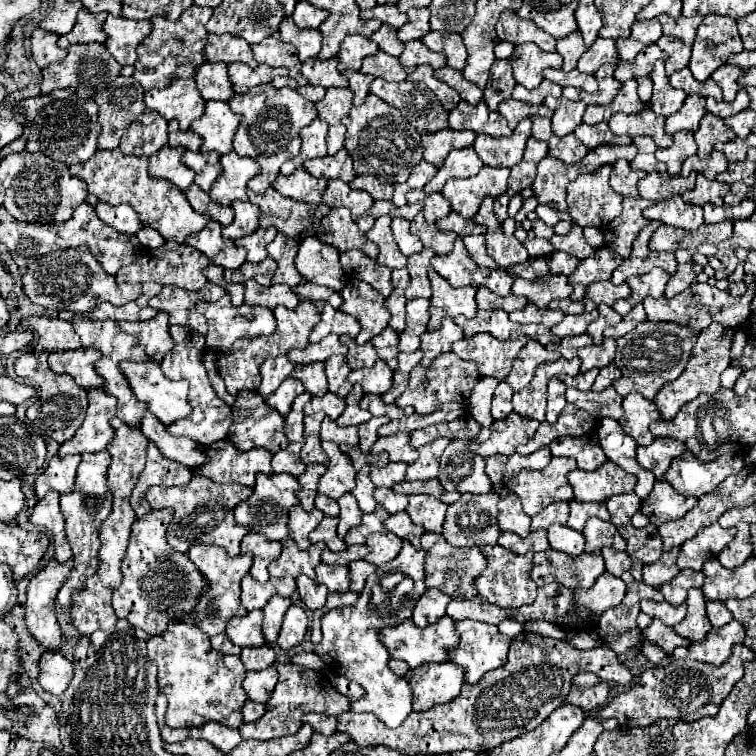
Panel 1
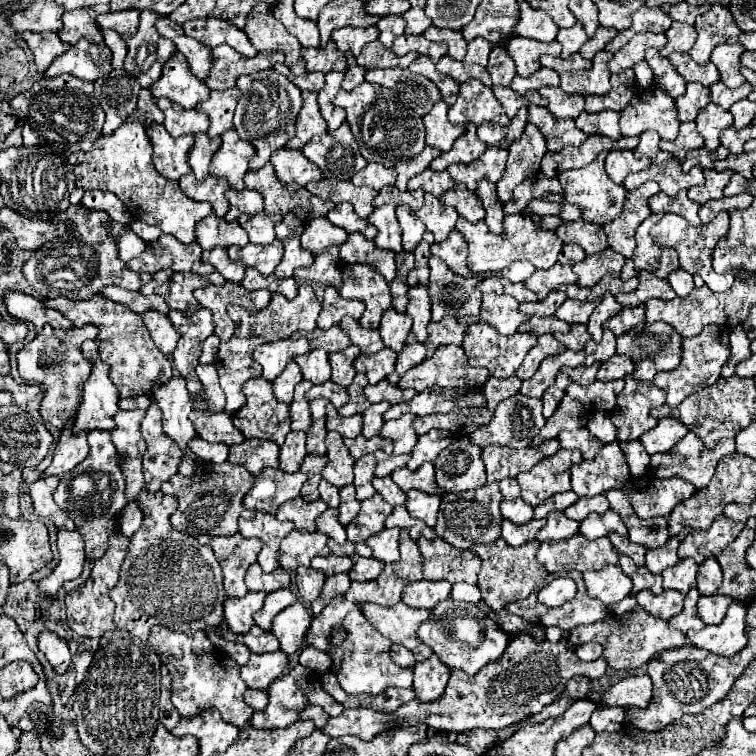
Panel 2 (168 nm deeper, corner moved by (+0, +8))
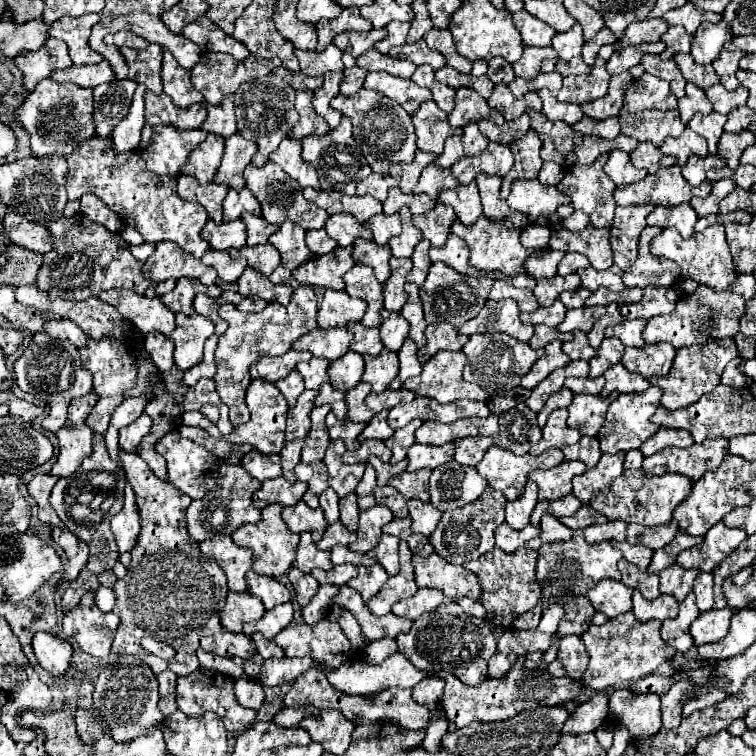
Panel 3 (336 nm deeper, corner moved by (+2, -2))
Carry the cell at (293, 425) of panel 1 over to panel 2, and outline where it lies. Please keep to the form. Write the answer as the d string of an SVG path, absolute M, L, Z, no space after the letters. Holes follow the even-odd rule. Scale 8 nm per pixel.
M302 380L296 386L294 392L294 402L290 404L290 416L292 416L292 430L308 430L312 424L312 416L310 416L310 406L306 400L306 392L312 388L312 382Z

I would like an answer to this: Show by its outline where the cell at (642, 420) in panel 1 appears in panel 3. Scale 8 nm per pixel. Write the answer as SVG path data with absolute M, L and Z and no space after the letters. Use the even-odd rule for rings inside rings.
M648 388L646 392L640 394L620 394L608 408L606 412L606 422L602 426L602 430L598 432L598 442L602 452L608 454L616 454L616 452L628 452L634 448L640 448L640 444L644 440L648 440L650 436L654 436L658 432L660 426L650 422L650 416L656 412L656 408L660 406L660 396L662 392L658 392L658 388Z

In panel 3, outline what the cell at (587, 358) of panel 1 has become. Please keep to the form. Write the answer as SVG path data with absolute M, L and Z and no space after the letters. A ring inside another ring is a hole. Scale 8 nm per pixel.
M604 338L602 344L600 344L600 348L598 348L598 354L590 360L590 378L598 378L608 368L612 368L614 364L618 364L620 358L622 358L622 352L624 352L624 346L622 346L620 340Z

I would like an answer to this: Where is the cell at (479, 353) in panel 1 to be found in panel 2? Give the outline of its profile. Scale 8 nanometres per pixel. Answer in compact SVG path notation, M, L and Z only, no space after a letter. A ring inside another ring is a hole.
M478 322L478 324L470 324L462 342L462 348L466 352L466 358L470 362L470 366L482 366L486 368L494 378L510 378L514 376L514 372L520 368L524 356L528 354L528 350L536 346L536 336L534 334L522 334L516 332L514 336L504 336L500 332L496 332L494 326L488 326L486 322Z

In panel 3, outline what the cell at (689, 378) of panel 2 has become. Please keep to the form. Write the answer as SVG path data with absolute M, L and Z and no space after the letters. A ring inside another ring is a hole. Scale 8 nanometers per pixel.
M708 338L706 344L694 344L694 346L680 348L680 350L676 352L672 370L670 370L666 376L652 378L650 384L664 390L662 406L664 406L666 410L686 408L686 406L694 404L702 394L712 392L712 390L720 384L720 374L722 374L722 370L724 370L726 364L728 364L730 360L734 360L736 356L738 356L738 350L736 350L736 344L734 344L732 338L722 338L722 340Z

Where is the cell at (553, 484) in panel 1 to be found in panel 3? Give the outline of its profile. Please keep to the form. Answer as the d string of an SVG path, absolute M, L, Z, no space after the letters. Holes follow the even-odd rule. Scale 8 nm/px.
M564 460L556 468L548 470L534 470L530 472L528 480L538 484L538 500L552 502L568 496L572 492L572 478L576 474L584 474L586 464L578 460Z

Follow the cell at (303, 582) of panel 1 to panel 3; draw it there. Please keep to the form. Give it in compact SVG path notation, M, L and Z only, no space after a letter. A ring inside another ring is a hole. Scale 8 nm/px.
M290 568L288 578L290 578L290 584L296 590L296 600L298 600L300 606L306 606L320 588L320 584L310 574L306 574L306 572L298 570L298 568Z

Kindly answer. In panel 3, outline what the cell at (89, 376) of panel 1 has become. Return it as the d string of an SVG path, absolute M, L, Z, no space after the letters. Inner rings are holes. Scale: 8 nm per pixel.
M50 320L50 324L46 324L46 334L54 339L68 340L76 348L88 344L88 338L82 332L82 328L70 320Z

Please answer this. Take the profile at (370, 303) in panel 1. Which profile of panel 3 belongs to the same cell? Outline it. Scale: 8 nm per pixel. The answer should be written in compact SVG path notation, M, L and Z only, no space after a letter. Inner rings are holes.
M356 264L344 274L344 282L346 282L346 292L350 296L362 298L368 304L368 310L366 310L366 314L364 314L364 318L360 322L366 328L380 326L380 310L384 308L382 284L376 280L372 268Z

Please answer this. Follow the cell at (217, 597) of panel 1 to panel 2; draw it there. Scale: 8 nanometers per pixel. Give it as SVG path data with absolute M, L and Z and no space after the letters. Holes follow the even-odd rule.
M208 534L198 536L202 544L210 544L214 554L224 570L224 590L228 598L242 598L248 594L244 584L244 574L250 564L256 562L256 556L262 548L262 542L256 538L244 538L242 534L226 538L210 538Z

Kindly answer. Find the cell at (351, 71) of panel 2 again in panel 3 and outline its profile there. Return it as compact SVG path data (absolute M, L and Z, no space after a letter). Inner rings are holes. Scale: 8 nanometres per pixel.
M344 52L342 60L344 60L346 68L344 68L344 80L340 84L340 92L344 96L352 96L364 86L364 78L366 78L368 72L358 68L358 64L356 64L356 60L354 60L354 56L350 52Z

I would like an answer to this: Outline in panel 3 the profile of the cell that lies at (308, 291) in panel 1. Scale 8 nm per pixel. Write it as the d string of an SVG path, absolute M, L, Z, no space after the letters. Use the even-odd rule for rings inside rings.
M352 246L336 248L334 252L312 258L310 264L304 264L302 268L298 268L298 272L294 272L294 280L298 280L300 284L308 284L308 286L344 290L342 276L352 266L354 266Z

